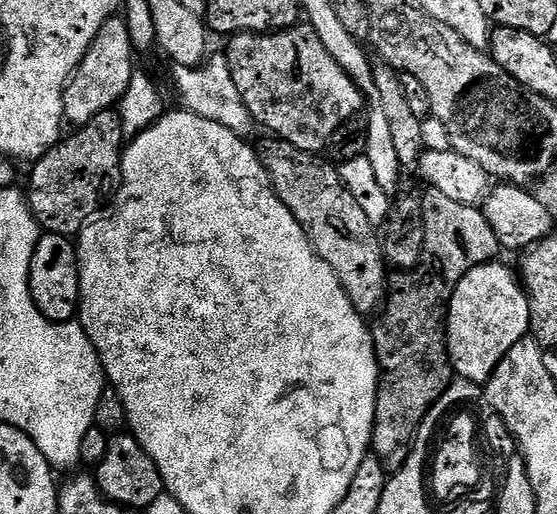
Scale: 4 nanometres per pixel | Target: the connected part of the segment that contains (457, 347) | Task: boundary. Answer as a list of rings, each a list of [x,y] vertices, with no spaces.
[[[493,261],[470,269],[470,273],[458,281],[458,289],[454,289],[454,297],[448,306],[448,357],[452,370],[459,378],[477,385],[487,384],[494,369],[498,369],[502,357],[506,357],[506,353],[510,353],[518,341],[526,338],[532,326],[532,306],[528,292],[524,290],[517,272],[512,272],[502,264]]]

